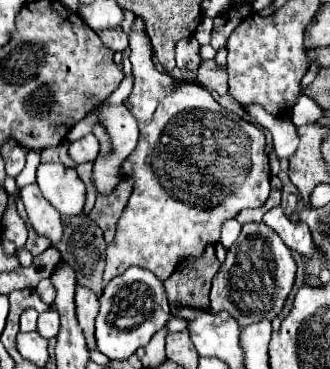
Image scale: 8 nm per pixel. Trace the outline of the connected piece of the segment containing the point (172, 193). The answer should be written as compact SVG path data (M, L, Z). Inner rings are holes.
M135 17L129 33L131 65L135 85L125 105L139 123L139 145L131 157L123 163L123 175L135 177L131 199L117 223L117 233L111 245L107 245L107 265L103 273L103 285L113 277L125 273L129 267L143 267L155 273L161 281L171 277L175 267L187 257L201 257L207 245L219 243L221 225L233 219L241 209L261 207L269 197L269 157L265 151L265 135L259 127L247 123L239 115L223 109L207 89L177 81L163 75L153 65L151 41L145 33L145 23Z

